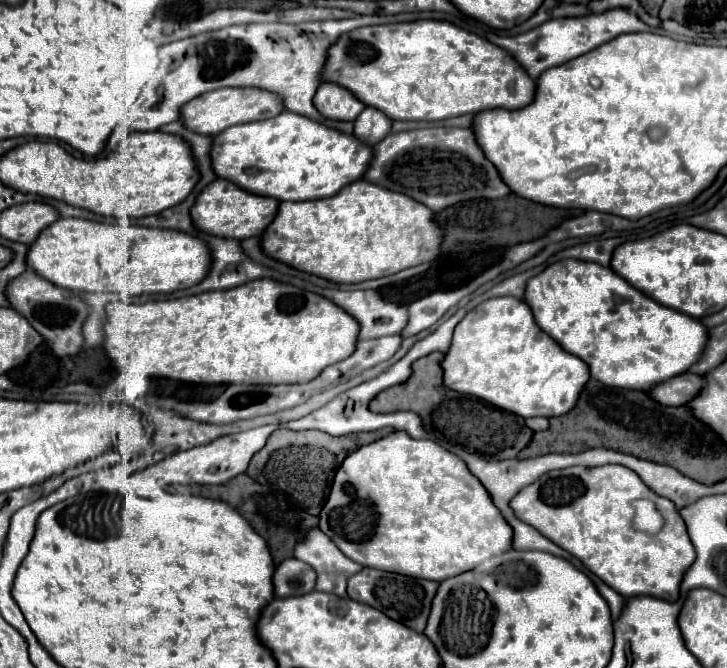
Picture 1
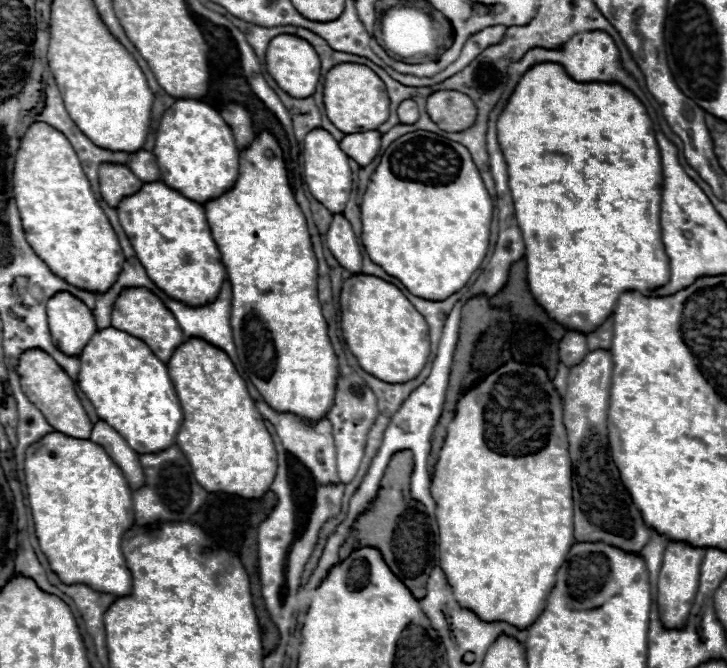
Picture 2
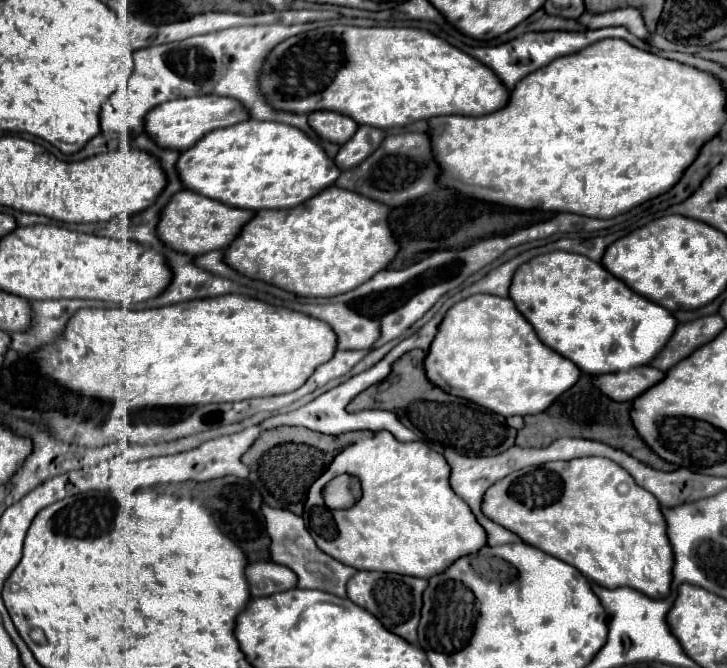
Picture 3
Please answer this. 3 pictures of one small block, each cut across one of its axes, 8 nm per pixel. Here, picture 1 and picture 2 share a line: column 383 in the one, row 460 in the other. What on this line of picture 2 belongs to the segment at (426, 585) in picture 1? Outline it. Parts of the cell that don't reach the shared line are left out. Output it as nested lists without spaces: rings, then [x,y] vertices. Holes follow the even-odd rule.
[[[596,350],[596,352],[588,352],[584,356],[584,360],[576,366],[576,368],[570,368],[570,374],[568,374],[568,390],[566,390],[566,396],[564,396],[564,426],[566,426],[566,434],[568,434],[568,444],[570,444],[570,460],[572,460],[572,494],[574,494],[574,538],[578,542],[604,542],[604,544],[612,544],[616,548],[624,548],[624,552],[636,552],[640,554],[642,548],[646,546],[646,542],[650,540],[650,530],[644,526],[642,522],[642,516],[638,512],[638,508],[634,506],[630,494],[624,490],[622,486],[622,480],[620,480],[620,474],[618,474],[618,468],[614,466],[612,462],[612,456],[610,456],[610,448],[608,448],[608,430],[606,430],[606,420],[608,420],[608,400],[610,400],[610,380],[612,380],[612,356],[608,350]]]

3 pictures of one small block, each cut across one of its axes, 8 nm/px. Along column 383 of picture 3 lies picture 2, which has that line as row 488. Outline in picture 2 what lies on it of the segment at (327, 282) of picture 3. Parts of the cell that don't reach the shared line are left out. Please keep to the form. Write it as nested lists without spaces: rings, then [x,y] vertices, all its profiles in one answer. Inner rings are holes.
[[[190,338],[172,354],[168,362],[168,374],[174,382],[174,390],[178,392],[184,412],[184,422],[176,436],[176,444],[184,452],[192,474],[196,476],[196,482],[200,482],[206,492],[226,492],[242,496],[246,500],[262,498],[270,490],[270,484],[276,476],[276,448],[260,412],[254,406],[254,400],[248,394],[246,382],[240,378],[226,352],[200,338]]]

